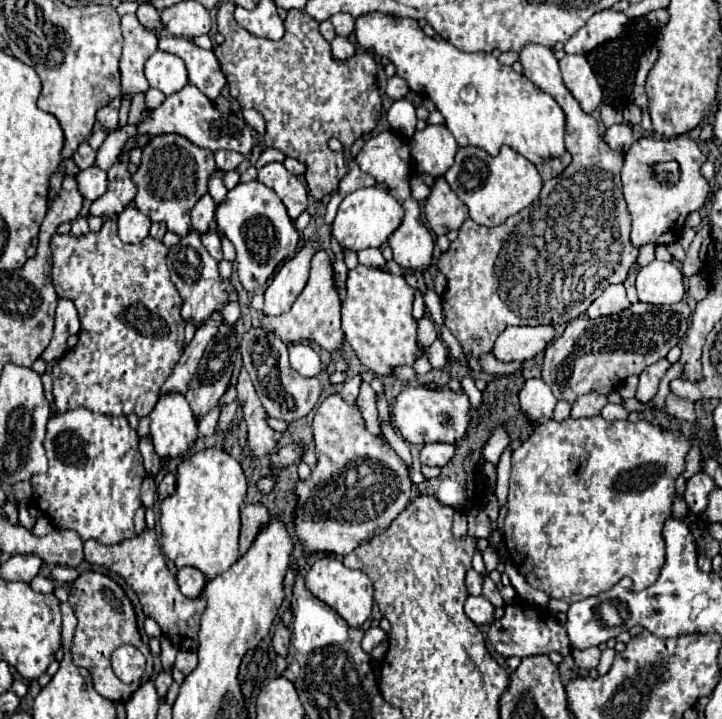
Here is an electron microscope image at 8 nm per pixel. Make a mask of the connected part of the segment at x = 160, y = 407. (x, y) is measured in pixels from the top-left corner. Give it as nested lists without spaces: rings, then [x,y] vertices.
[[[161,394],[151,416],[151,440],[161,460],[181,460],[197,442],[197,420],[181,394]]]

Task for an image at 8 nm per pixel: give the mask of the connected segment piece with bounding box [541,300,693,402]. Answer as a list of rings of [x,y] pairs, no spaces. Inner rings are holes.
[[[687,300],[671,306],[653,306],[635,302],[615,316],[597,320],[581,314],[567,322],[561,336],[553,338],[543,358],[543,382],[551,386],[557,400],[575,402],[579,394],[601,392],[609,394],[629,376],[639,376],[645,368],[659,362],[667,352],[679,344],[681,336],[691,324],[691,308]]]

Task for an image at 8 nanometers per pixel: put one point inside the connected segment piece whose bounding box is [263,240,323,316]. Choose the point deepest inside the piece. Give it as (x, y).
(292, 276)

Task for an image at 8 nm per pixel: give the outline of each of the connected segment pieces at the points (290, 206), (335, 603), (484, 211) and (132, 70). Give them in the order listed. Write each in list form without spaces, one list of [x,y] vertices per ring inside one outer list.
[[[271,162],[271,164],[263,166],[257,174],[257,180],[263,182],[267,188],[275,190],[275,194],[285,204],[291,220],[297,220],[297,216],[307,210],[307,190],[305,190],[305,186],[299,182],[297,176],[289,174],[283,164]]]
[[[321,558],[317,560],[305,576],[305,586],[311,594],[315,594],[321,602],[329,604],[351,628],[361,628],[361,624],[371,616],[373,608],[373,584],[369,576],[361,570],[345,568],[337,558]]]
[[[459,148],[455,164],[445,174],[451,190],[465,202],[473,222],[493,228],[503,224],[537,200],[543,180],[537,168],[511,148],[501,148],[497,156],[481,152],[481,148]]]
[[[125,14],[121,18],[121,30],[125,38],[119,64],[123,94],[147,92],[149,84],[143,74],[143,64],[157,50],[157,34],[143,28],[135,14]]]

